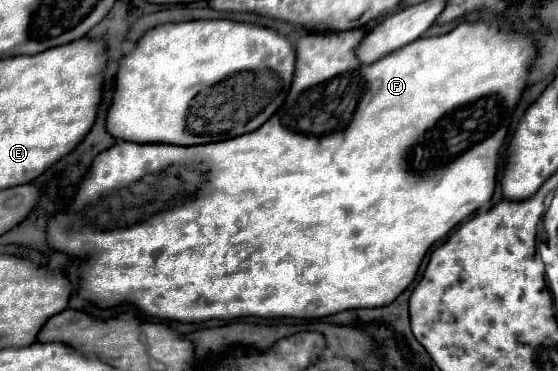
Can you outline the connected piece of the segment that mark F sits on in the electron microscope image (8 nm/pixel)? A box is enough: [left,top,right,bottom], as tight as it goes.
[46,22,534,324]

